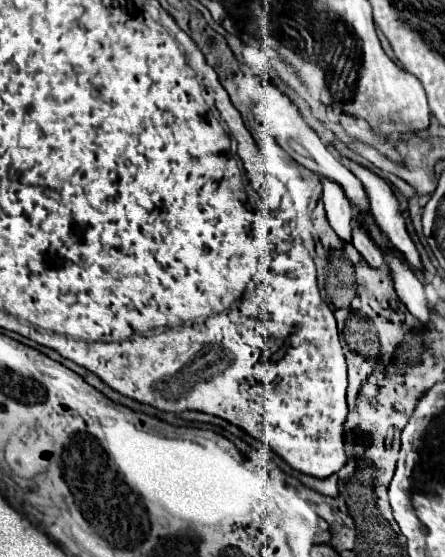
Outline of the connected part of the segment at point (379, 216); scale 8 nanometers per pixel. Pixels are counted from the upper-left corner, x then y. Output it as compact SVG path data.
M342 158L342 164L348 166L352 170L352 174L356 174L356 178L360 178L360 182L364 184L374 222L388 236L390 244L404 256L404 260L412 268L424 272L424 266L420 262L420 254L418 254L414 242L410 240L410 236L406 232L404 218L402 218L400 208L398 208L398 200L394 198L390 186L382 178L372 174L368 168L362 168L362 166L346 160L346 158Z

